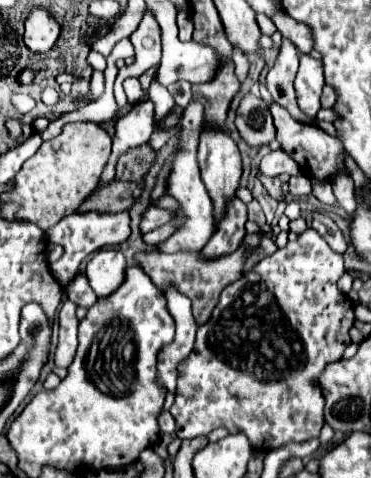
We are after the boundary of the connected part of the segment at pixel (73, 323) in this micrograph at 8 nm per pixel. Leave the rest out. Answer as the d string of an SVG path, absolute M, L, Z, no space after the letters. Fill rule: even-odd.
M65 302L61 312L59 312L59 340L55 348L55 366L69 368L75 352L77 352L77 324L79 320L75 318L75 304Z

